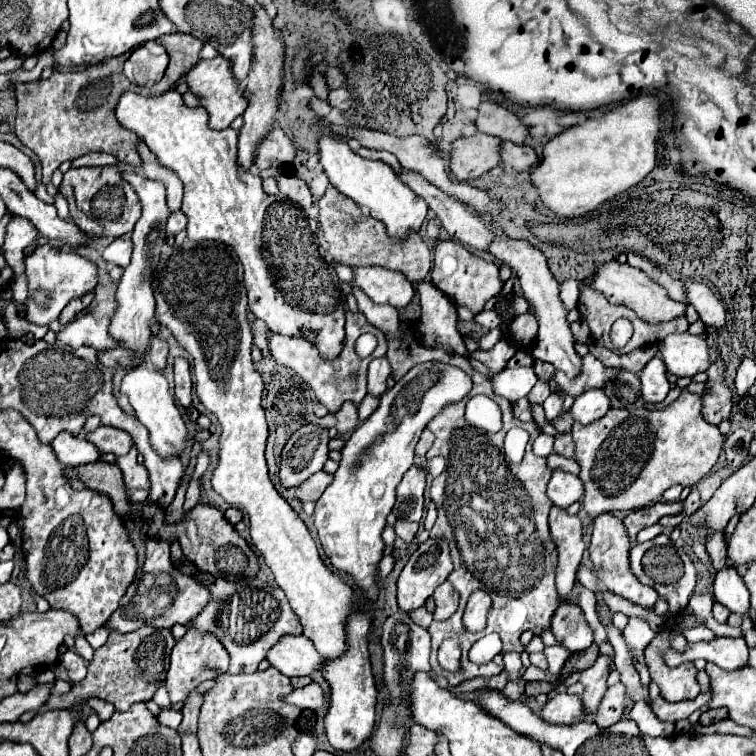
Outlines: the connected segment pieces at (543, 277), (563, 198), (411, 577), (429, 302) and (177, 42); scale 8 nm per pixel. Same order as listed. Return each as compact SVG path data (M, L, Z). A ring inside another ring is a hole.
M494 230L494 234L496 234L496 242L490 246L490 252L500 262L508 264L516 272L520 288L524 292L524 298L534 306L534 312L536 312L536 318L538 318L538 324L540 324L538 338L536 338L538 342L536 342L536 346L532 350L532 356L536 360L554 364L554 368L562 370L564 374L568 374L570 380L576 378L580 374L582 358L574 350L574 338L572 338L572 332L570 332L568 320L566 320L568 310L564 308L564 304L560 300L560 284L552 276L544 254L538 248L530 246L528 242L524 242L524 240L510 240L504 234L498 234L496 230Z
M654 96L632 98L600 118L588 118L548 140L538 166L530 172L530 180L548 210L562 218L582 216L600 202L636 186L652 172L656 166L656 134L658 100Z
M444 538L428 540L410 556L398 578L398 608L412 612L424 606L434 588L440 586L452 572L450 548Z
M430 282L418 286L422 316L418 320L418 332L426 346L440 346L448 352L464 356L468 350L462 342L462 336L456 328L458 314L454 302L444 296L440 290L432 288Z
M166 34L158 40L158 44L162 44L170 56L170 64L168 70L164 74L164 78L154 84L152 88L146 90L148 96L158 96L168 92L192 66L198 64L200 60L200 50L202 50L202 42L190 34Z

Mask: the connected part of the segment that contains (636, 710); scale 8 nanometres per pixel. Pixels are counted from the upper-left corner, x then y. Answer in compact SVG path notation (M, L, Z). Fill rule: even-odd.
M646 702L634 704L634 708L630 710L630 718L648 736L672 736L674 734L674 724L658 720L656 714L652 712L652 708Z

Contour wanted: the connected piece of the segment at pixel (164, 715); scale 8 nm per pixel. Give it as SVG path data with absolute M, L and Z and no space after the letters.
M162 710L160 716L158 716L158 722L164 724L164 726L170 726L170 728L176 728L180 722L182 722L182 714L178 710Z

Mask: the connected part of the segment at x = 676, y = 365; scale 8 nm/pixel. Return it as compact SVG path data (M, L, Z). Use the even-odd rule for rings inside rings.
M670 334L658 342L666 370L678 378L694 376L708 370L710 352L702 336L692 334Z

